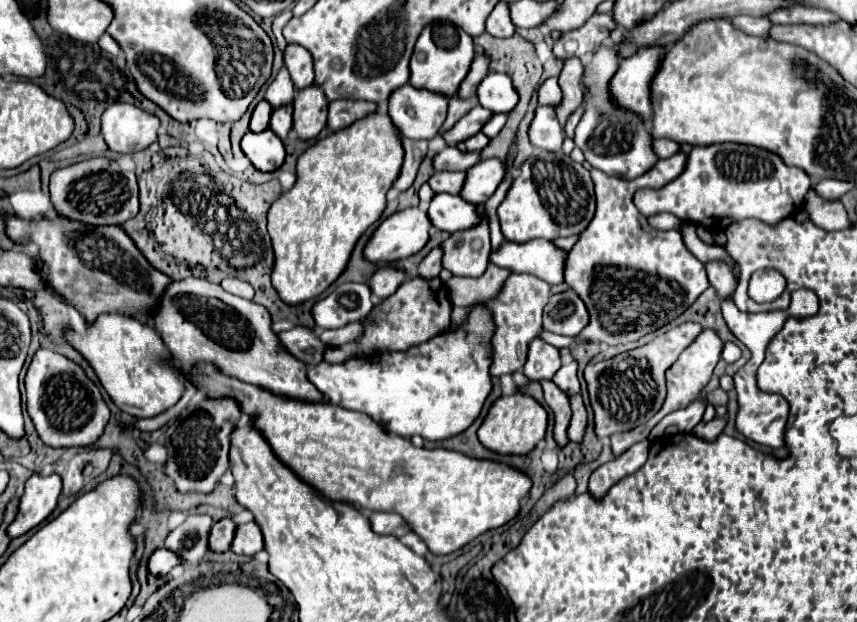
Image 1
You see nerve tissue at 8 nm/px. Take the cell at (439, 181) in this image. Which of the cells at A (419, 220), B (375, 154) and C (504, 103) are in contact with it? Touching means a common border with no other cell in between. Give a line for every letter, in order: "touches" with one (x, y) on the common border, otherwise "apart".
A: apart
B: apart
C: apart

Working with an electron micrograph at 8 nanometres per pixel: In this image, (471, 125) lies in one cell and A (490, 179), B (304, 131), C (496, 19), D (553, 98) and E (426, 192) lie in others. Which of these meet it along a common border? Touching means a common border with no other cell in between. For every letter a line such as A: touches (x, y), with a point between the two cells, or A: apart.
A: apart
B: apart
C: apart
D: apart
E: apart

